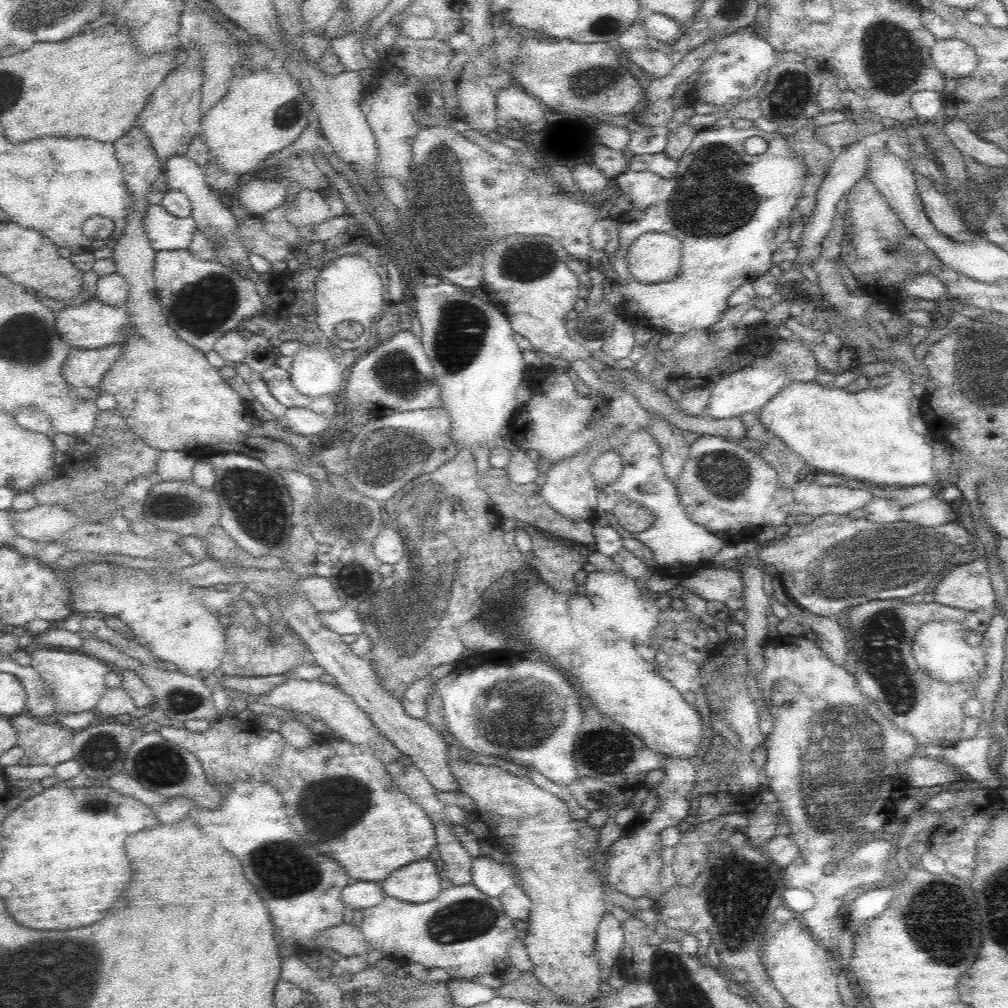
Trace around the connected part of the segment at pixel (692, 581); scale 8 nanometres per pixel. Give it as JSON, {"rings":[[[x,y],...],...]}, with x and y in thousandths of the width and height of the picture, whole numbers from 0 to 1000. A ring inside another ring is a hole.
{"rings":[[[724,563],[694,563],[688,571],[679,573],[674,578],[688,585],[700,596],[711,596],[729,606],[738,603],[738,577],[735,568]]]}

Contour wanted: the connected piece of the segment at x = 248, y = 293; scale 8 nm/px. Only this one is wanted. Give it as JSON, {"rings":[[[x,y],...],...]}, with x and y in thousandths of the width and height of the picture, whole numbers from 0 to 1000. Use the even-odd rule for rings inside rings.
{"rings":[[[157,249],[152,264],[155,294],[160,309],[175,331],[204,351],[211,347],[214,337],[223,329],[232,328],[240,319],[261,306],[261,296],[254,289],[252,279],[215,260],[197,258],[187,249]]]}

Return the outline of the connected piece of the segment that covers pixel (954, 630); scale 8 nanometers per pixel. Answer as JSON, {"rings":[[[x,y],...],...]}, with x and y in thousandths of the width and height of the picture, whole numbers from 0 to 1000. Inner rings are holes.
{"rings":[[[922,616],[914,620],[907,631],[905,650],[915,666],[940,679],[955,678],[970,672],[978,663],[978,646],[973,632],[958,627],[952,616]]]}

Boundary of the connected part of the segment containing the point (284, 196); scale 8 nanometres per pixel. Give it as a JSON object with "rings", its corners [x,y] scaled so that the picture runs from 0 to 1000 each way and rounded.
{"rings":[[[249,177],[243,185],[237,193],[240,207],[253,213],[261,213],[270,206],[286,202],[291,196],[289,188],[282,187],[274,178]]]}

